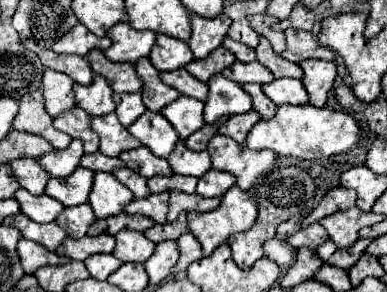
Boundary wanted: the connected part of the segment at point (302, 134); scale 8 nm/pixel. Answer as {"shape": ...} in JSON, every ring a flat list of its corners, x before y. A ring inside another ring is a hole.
{"shape":[[281,104,271,120,259,120,255,128,247,134,247,146,253,150,269,148,279,156,293,156,301,160,311,158,329,158,341,152,347,152,359,138,359,126,355,118,347,112,331,110,331,108,315,108,311,104,291,106]]}

